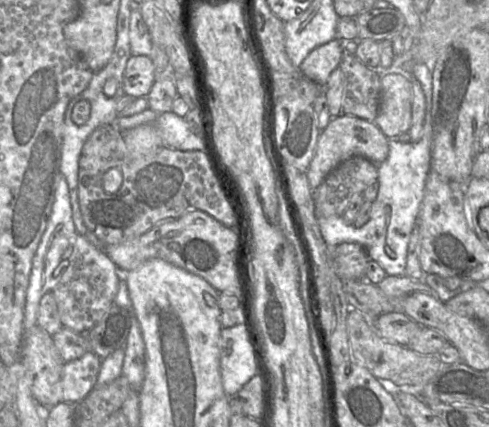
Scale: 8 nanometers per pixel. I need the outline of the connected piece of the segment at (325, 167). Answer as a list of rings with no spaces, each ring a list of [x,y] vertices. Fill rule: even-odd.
[[[340,114],[333,117],[326,128],[322,130],[306,176],[311,188],[314,189],[321,185],[324,179],[341,162],[352,156],[361,155],[379,165],[388,157],[388,154],[389,138],[375,122],[354,115]]]

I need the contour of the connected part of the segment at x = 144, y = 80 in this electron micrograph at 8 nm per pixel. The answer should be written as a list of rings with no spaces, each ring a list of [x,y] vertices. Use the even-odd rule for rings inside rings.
[[[131,55],[123,73],[123,91],[135,98],[147,97],[155,82],[155,67],[149,56]]]

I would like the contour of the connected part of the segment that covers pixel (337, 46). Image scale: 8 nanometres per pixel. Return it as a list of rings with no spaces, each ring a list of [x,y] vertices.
[[[335,38],[313,49],[300,65],[299,71],[306,78],[324,87],[332,72],[340,65],[344,54],[342,40]]]

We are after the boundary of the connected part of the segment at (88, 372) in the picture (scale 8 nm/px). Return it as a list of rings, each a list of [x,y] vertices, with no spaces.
[[[92,351],[63,365],[62,401],[77,403],[95,387],[101,360]]]

